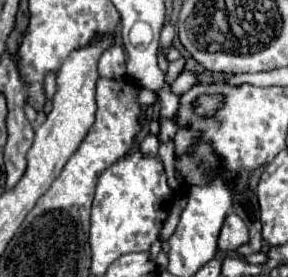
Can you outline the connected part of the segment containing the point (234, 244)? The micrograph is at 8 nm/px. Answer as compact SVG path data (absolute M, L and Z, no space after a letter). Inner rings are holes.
M230 212L226 216L226 220L224 220L222 230L220 230L218 248L222 252L234 252L238 246L242 246L246 242L248 242L248 226L246 226L246 222L238 214Z

